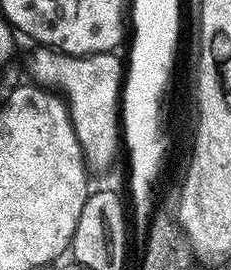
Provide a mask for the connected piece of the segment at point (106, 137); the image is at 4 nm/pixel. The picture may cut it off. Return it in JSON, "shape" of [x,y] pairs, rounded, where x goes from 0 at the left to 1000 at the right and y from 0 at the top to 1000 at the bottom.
{"shape":[[[156,178],[156,196],[117,226],[134,267],[130,296],[173,322],[199,322],[260,348],[290,378],[290,407],[316,456],[316,485],[342,519],[359,593],[398,630],[463,626],[498,596],[498,563],[524,552],[524,333],[537,326],[541,241],[515,230],[515,196],[394,196],[381,211],[303,211],[251,181]]]}

